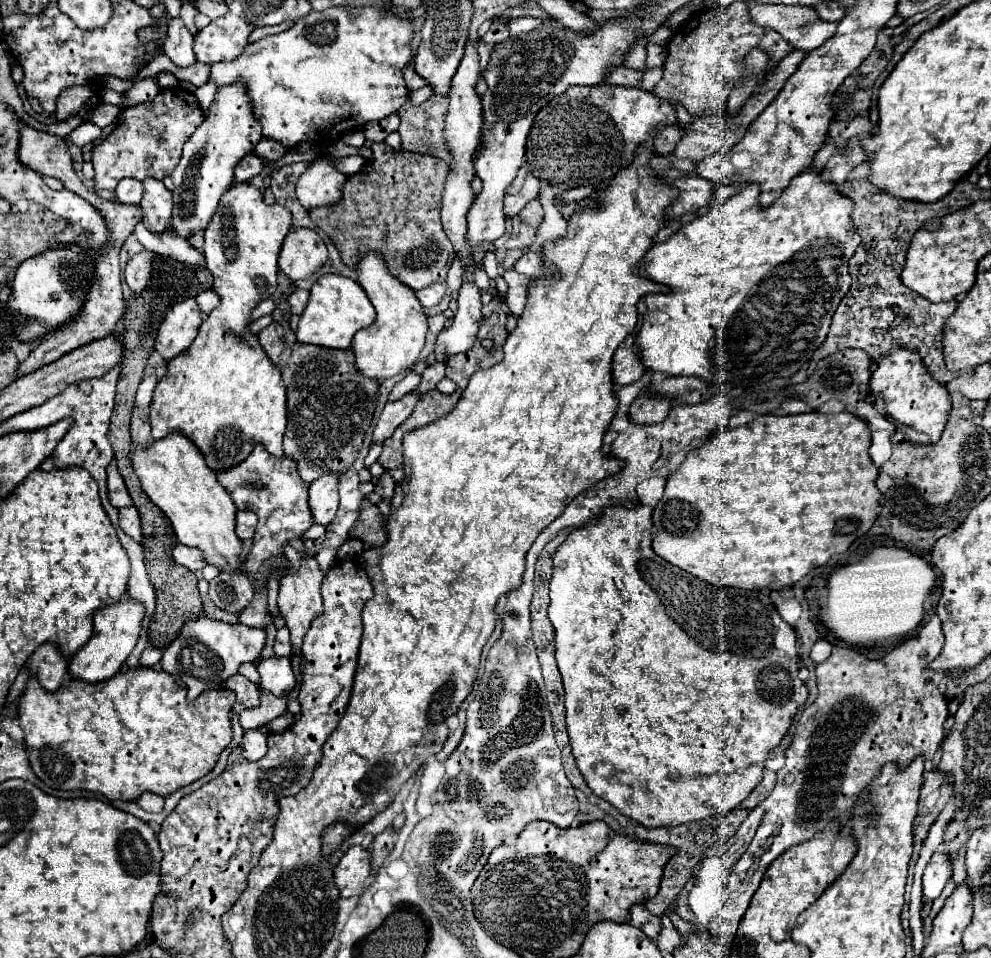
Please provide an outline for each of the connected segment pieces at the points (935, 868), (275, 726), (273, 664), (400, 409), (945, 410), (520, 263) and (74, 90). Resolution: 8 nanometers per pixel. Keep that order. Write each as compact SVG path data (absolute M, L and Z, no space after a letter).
M934 853L930 863L924 869L924 903L932 903L940 897L952 875L952 859L944 853Z
M284 713L284 715L276 717L274 721L270 721L270 729L272 729L274 733L280 733L280 731L284 731L288 725L292 725L292 723L294 723L294 717L292 717L290 713Z
M288 657L262 659L258 663L258 673L260 673L260 689L276 697L284 697L298 685Z
M412 391L394 403L386 403L380 415L380 421L372 433L372 443L384 443L396 431L396 427L412 413L418 399L420 397Z
M894 347L876 361L876 369L870 377L870 393L876 409L892 421L892 425L904 433L910 443L936 443L944 431L950 415L950 395L924 367L918 351L906 347Z
M526 251L514 265L514 269L526 277L536 277L542 275L542 255L534 251Z
M72 85L72 87L66 87L60 93L58 101L56 101L56 119L66 119L68 115L78 113L78 109L82 105L86 105L92 95L94 95L94 87L92 85Z

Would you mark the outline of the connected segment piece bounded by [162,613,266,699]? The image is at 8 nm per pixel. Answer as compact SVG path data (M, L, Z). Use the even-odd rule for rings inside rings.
M200 613L198 619L186 621L180 635L170 643L168 649L164 649L162 667L164 671L178 675L186 687L190 699L196 699L206 689L218 689L222 687L224 679L234 675L240 667L240 663L256 661L266 641L266 631L248 627L242 623L226 623L208 617L206 613Z

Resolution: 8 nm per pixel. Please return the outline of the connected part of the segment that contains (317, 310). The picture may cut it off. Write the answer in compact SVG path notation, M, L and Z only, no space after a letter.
M328 273L318 277L318 281L310 289L310 299L300 315L296 339L300 343L312 343L320 347L332 349L348 349L356 331L374 323L374 307L366 295L366 291L352 279Z

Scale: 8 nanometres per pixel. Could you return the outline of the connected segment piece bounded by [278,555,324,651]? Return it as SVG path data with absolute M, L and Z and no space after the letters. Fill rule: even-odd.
M306 555L302 559L302 565L296 573L286 575L280 581L280 593L278 593L278 609L286 619L286 627L290 629L290 639L292 639L292 651L300 651L300 643L302 637L306 635L312 619L322 611L322 597L320 597L320 583L322 583L324 575L316 563L314 557Z

